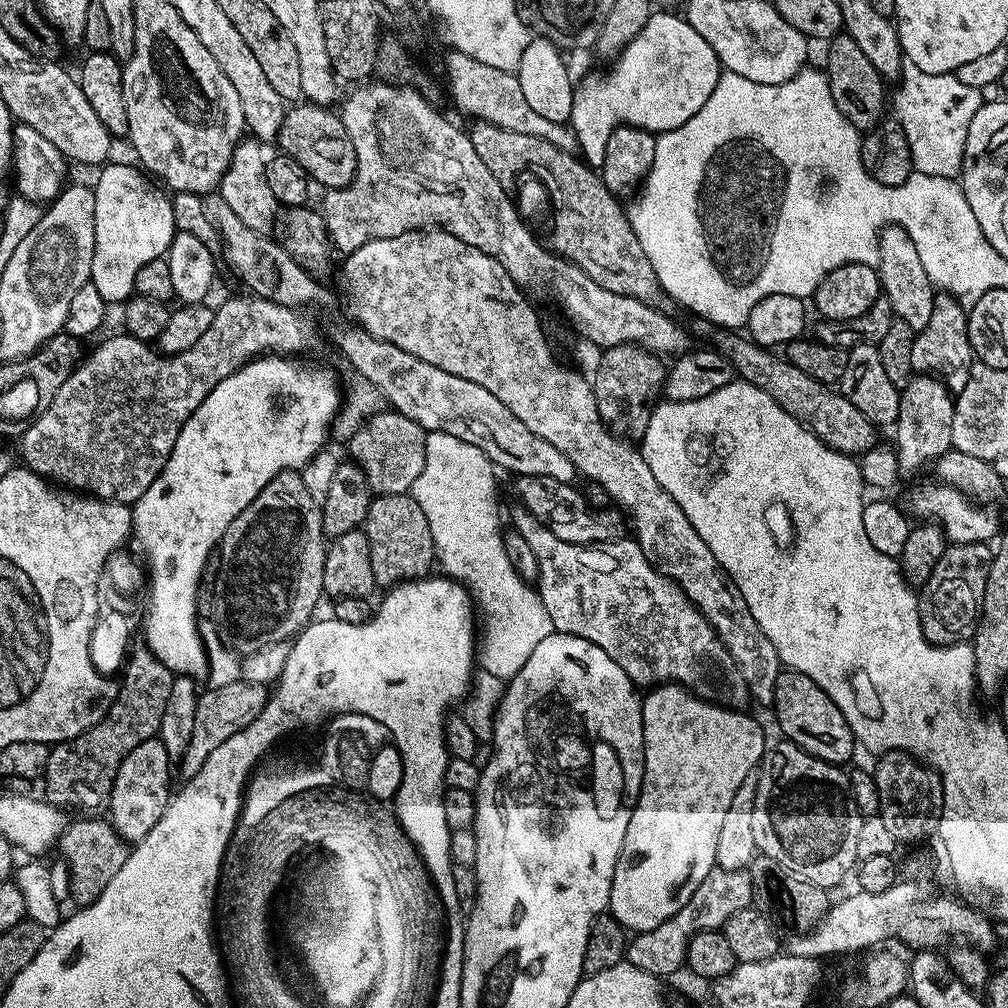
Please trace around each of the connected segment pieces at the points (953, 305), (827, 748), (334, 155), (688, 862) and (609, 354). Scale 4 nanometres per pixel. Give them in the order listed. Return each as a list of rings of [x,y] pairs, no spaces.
[[[945,292],[937,293],[930,321],[917,333],[914,340],[910,356],[913,373],[942,375],[949,392],[955,394],[962,390],[962,386],[966,386],[968,371],[972,368],[974,359],[969,340],[967,311],[961,307],[957,297]]]
[[[781,671],[772,695],[771,707],[776,708],[776,720],[784,731],[783,735],[811,756],[844,766],[858,749],[856,736],[850,730],[842,710],[838,710],[830,694],[826,694],[826,690],[822,690],[822,686],[818,686],[818,682],[806,674]]]
[[[296,102],[285,111],[278,137],[279,151],[302,162],[309,177],[321,184],[321,189],[344,188],[356,173],[356,151],[339,115],[321,104]]]
[[[662,684],[653,687],[649,692],[652,693],[650,693],[649,696],[645,695],[643,697],[644,705],[642,706],[642,722],[644,723],[644,781],[640,787],[640,796],[636,799],[636,807],[632,809],[630,814],[630,826],[626,826],[626,838],[622,838],[622,850],[618,854],[618,862],[614,866],[614,878],[612,879],[612,889],[610,890],[610,898],[608,899],[608,908],[610,909],[611,916],[614,917],[624,929],[632,934],[639,934],[646,930],[654,930],[654,926],[662,926],[662,922],[666,922],[666,918],[678,914],[678,910],[682,910],[682,906],[686,906],[686,902],[690,902],[694,890],[698,890],[698,886],[702,886],[706,874],[710,874],[713,868],[717,867],[716,851],[718,850],[718,834],[722,831],[722,818],[726,818],[726,810],[730,810],[730,802],[734,802],[734,794],[738,794],[738,786],[742,786],[742,782],[746,782],[746,778],[757,771],[758,765],[766,756],[766,744],[764,748],[764,732],[760,729],[760,724],[754,717],[747,716],[747,711],[733,710],[719,704],[714,704],[711,700],[702,700],[695,692],[690,692],[688,689],[680,687],[678,684]]]
[[[619,344],[613,348],[603,349],[599,353],[600,361],[596,364],[596,376],[591,377],[592,393],[598,406],[600,421],[612,431],[613,436],[623,438],[629,442],[643,441],[646,430],[650,426],[652,407],[657,403],[662,389],[666,384],[666,364],[655,352],[648,352],[639,348],[637,344]]]

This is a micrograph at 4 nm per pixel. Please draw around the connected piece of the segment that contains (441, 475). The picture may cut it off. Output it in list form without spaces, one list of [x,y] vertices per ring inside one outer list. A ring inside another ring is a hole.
[[[428,432],[426,462],[422,466],[422,474],[414,478],[410,495],[426,514],[439,567],[444,567],[441,568],[443,575],[467,588],[482,617],[482,635],[478,640],[479,667],[507,682],[515,678],[522,666],[526,666],[530,654],[534,654],[545,638],[550,638],[554,629],[539,591],[519,576],[506,554],[500,526],[500,504],[496,501],[496,474],[496,465],[477,446],[468,445],[451,434]]]

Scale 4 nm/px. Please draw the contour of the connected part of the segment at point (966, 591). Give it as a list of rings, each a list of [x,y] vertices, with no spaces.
[[[948,544],[934,574],[918,592],[920,625],[931,644],[963,644],[971,641],[980,614],[978,582],[990,574],[993,549],[988,544]]]

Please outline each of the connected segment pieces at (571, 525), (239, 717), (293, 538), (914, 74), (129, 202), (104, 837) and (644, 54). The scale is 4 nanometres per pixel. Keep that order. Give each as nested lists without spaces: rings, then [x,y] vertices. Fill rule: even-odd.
[[[521,476],[516,480],[516,492],[525,509],[544,523],[562,542],[571,544],[594,544],[615,542],[621,539],[625,517],[615,507],[596,511],[588,504],[585,493],[566,482],[552,477]],[[620,516],[621,517],[620,517]],[[624,519],[624,520],[623,520]]]
[[[243,682],[232,685],[212,688],[208,693],[201,695],[196,702],[196,713],[194,714],[194,734],[190,734],[190,746],[186,746],[184,756],[178,761],[178,772],[180,768],[181,777],[187,778],[198,774],[202,770],[202,762],[230,738],[230,734],[238,734],[244,731],[254,718],[264,709],[268,702],[269,693],[261,685],[245,684]]]
[[[293,470],[270,478],[270,482],[262,486],[258,498],[230,522],[218,545],[220,569],[214,577],[215,619],[227,643],[237,653],[257,652],[274,642],[291,641],[317,615],[316,603],[324,596],[322,570],[326,537],[321,505],[312,497],[307,482],[300,475],[299,471]]]
[[[905,63],[895,88],[896,97],[891,97],[890,104],[896,107],[894,119],[902,126],[906,142],[910,142],[913,169],[941,180],[956,180],[964,161],[970,122],[974,122],[982,103],[981,89],[966,86],[954,74],[926,74],[909,63]]]
[[[112,163],[99,169],[100,177],[94,183],[94,258],[90,282],[105,305],[120,306],[133,295],[138,270],[146,262],[167,257],[177,231],[169,193],[139,167]]]
[[[84,818],[88,820],[76,820],[65,827],[60,835],[58,848],[64,851],[62,860],[68,865],[69,890],[71,899],[77,900],[77,905],[92,904],[106,890],[110,878],[122,870],[122,862],[126,862],[130,845],[116,832],[114,825],[107,819],[92,820],[96,818]]]
[[[658,10],[651,13],[641,32],[621,50],[610,66],[612,69],[609,72],[592,72],[581,84],[579,81],[573,94],[570,127],[574,133],[574,144],[584,163],[597,170],[604,167],[606,142],[610,142],[610,134],[615,128],[627,126],[659,134],[690,122],[690,118],[694,118],[694,114],[706,106],[706,98],[714,94],[714,86],[722,71],[710,42],[706,42],[706,38],[702,38],[702,34],[690,26],[687,18]]]

